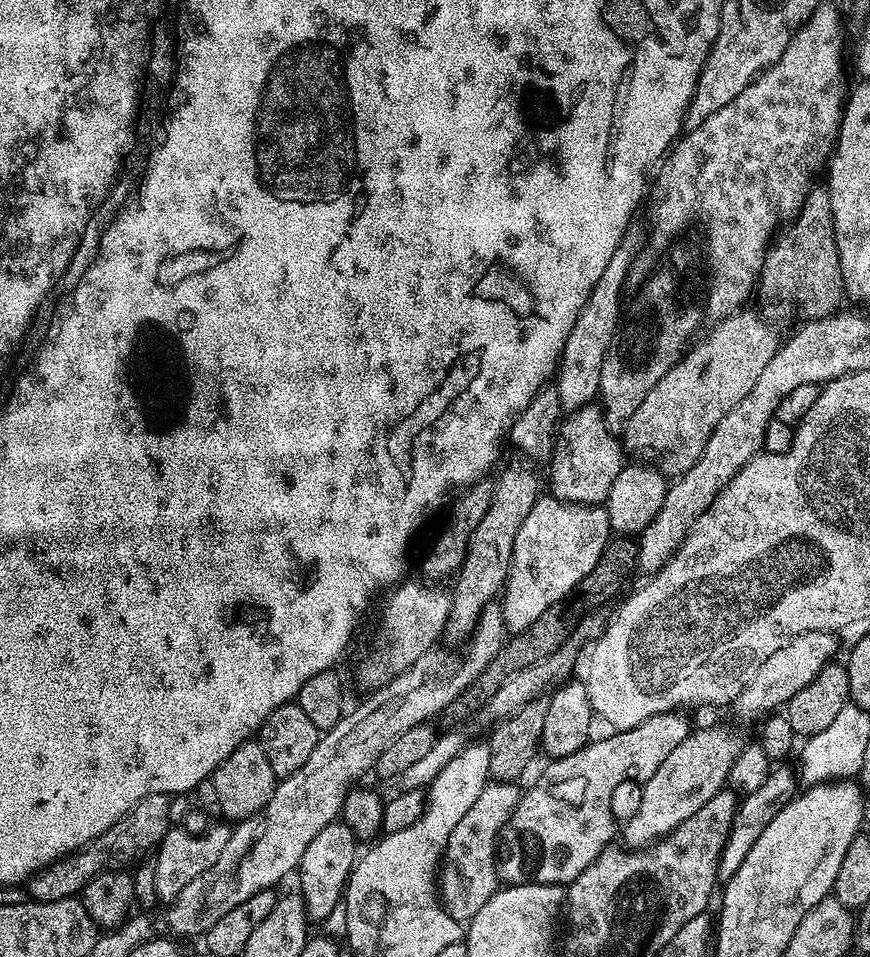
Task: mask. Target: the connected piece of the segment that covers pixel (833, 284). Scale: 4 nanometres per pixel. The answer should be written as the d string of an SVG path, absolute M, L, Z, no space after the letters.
M813 187L804 197L799 211L791 217L790 223L792 225L775 237L768 253L764 255L763 283L768 283L770 295L800 304L808 320L833 315L841 307L840 300L845 299L845 294L827 187Z

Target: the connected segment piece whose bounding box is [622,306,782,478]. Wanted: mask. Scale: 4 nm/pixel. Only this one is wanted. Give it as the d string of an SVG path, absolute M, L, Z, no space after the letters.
M752 306L730 313L715 327L701 344L693 343L657 386L646 394L645 401L634 410L633 417L622 430L623 447L631 455L636 455L633 457L651 464L668 478L683 476L690 466L694 466L694 462L698 462L710 434L714 434L714 426L718 426L718 422L722 422L722 418L726 418L726 414L730 414L730 410L734 410L734 406L738 406L738 402L750 394L763 368L770 363L770 358L774 358L782 343L779 330L762 313L755 312Z

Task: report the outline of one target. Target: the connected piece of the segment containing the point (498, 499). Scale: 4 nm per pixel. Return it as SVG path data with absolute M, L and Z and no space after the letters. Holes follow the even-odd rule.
M515 458L504 468L504 473L496 480L494 498L490 502L490 510L478 522L474 534L470 534L470 542L466 550L466 558L455 577L456 592L451 593L452 605L448 621L444 626L447 639L467 641L476 629L480 612L486 605L493 603L492 596L507 583L508 568L512 565L514 538L518 538L518 526L526 522L526 514L534 510L534 502L540 499L540 476L535 467L523 458ZM536 471L536 472L535 472Z

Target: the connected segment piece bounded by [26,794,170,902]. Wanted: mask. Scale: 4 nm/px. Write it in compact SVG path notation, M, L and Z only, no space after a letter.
M150 794L142 798L123 818L114 822L110 830L98 834L98 838L94 838L83 848L77 848L70 855L55 860L53 864L47 864L41 872L35 872L32 879L27 881L27 895L35 902L70 900L79 897L90 878L100 872L124 870L129 867L128 863L131 865L139 861L143 857L140 855L148 851L151 853L170 830L168 801L169 797L165 794Z

